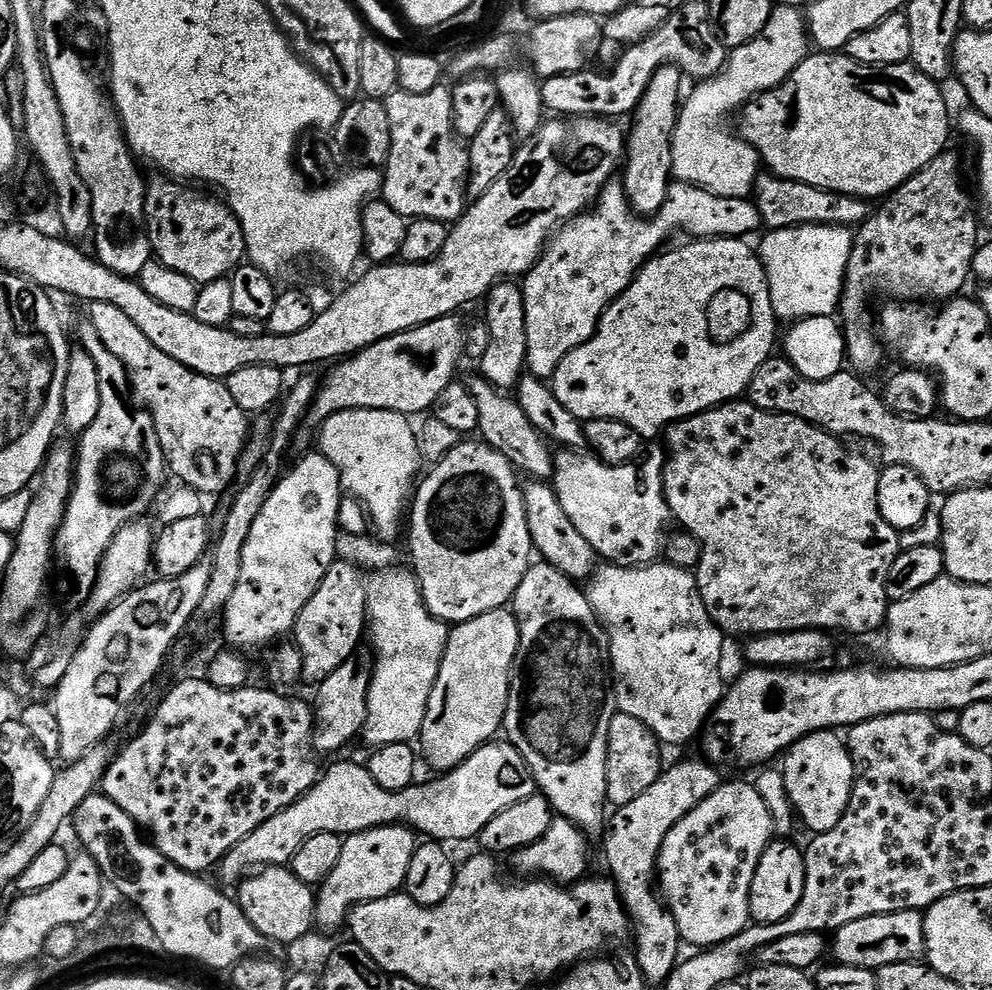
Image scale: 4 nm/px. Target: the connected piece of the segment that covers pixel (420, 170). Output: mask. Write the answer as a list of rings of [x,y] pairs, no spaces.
[[[441,86],[426,94],[410,94],[398,90],[386,97],[384,105],[386,114],[390,114],[390,158],[382,169],[382,199],[409,222],[437,220],[451,225],[464,215],[470,200],[468,149],[465,141],[456,135],[452,88]]]

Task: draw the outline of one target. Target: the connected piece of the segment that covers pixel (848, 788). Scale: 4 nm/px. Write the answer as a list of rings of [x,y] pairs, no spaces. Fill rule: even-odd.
[[[832,730],[809,732],[787,749],[783,757],[782,771],[788,797],[797,817],[812,834],[834,830],[834,826],[838,826],[838,822],[844,817],[844,811],[852,797],[852,784],[856,780],[852,754],[848,751],[847,743],[836,736],[839,735]]]

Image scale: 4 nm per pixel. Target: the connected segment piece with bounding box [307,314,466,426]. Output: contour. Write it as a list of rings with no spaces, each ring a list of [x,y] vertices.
[[[456,314],[443,316],[429,324],[399,332],[390,338],[382,338],[382,342],[374,342],[369,348],[362,348],[356,355],[339,361],[333,367],[336,369],[329,374],[328,381],[325,384],[323,381],[322,387],[317,391],[316,400],[308,412],[307,423],[320,426],[338,412],[354,410],[397,412],[409,418],[427,413],[442,392],[457,379],[456,367],[460,364],[460,355],[465,355],[466,352],[466,328],[465,325],[460,325],[460,318]]]

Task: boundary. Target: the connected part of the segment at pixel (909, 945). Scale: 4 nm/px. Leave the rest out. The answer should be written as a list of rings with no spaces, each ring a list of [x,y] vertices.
[[[895,912],[858,918],[858,922],[846,922],[846,926],[837,928],[831,937],[830,952],[836,955],[833,957],[837,964],[873,970],[894,966],[898,962],[919,961],[925,955],[924,917],[920,912]]]

